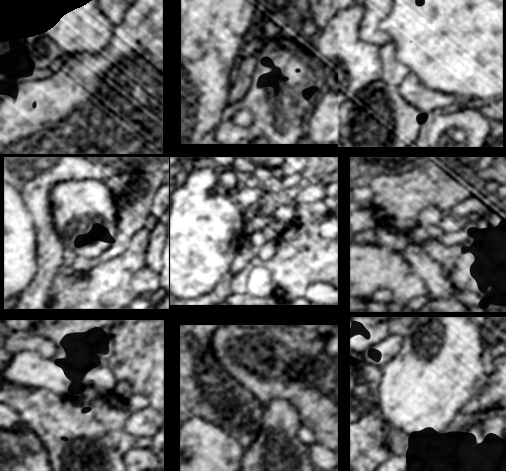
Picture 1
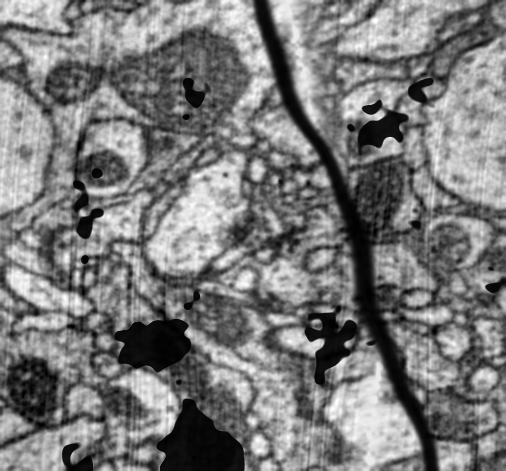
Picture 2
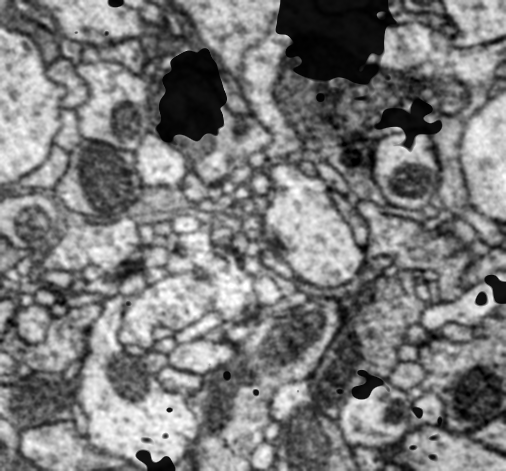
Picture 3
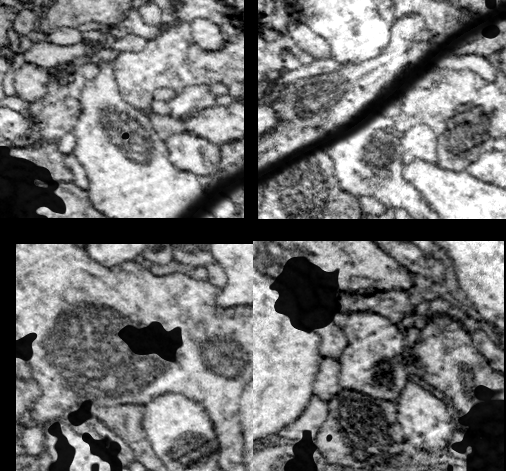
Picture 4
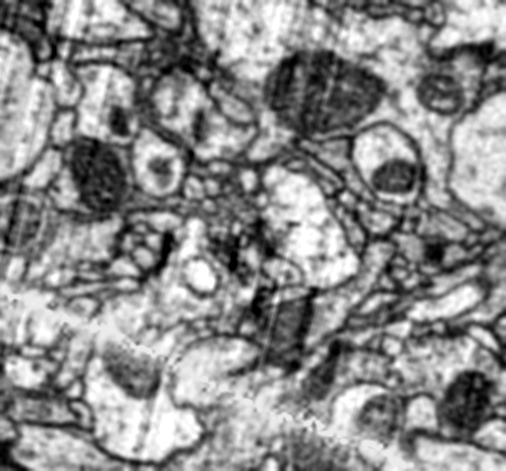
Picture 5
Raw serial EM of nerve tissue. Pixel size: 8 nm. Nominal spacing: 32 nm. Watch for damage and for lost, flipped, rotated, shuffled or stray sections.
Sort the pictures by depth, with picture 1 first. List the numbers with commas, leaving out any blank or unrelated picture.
1, 3, 2, 4, 5

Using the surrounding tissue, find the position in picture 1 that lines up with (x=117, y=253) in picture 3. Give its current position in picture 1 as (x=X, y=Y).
(x=398, y=206)

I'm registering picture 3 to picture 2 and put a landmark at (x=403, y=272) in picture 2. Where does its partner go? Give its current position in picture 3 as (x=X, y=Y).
(x=76, y=254)

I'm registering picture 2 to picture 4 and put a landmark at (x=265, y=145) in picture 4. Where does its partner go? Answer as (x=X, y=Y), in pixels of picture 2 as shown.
(x=274, y=365)

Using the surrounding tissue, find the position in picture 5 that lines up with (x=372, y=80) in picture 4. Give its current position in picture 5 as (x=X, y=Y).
(x=340, y=305)

